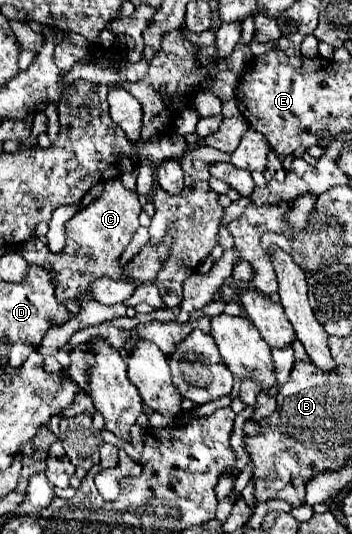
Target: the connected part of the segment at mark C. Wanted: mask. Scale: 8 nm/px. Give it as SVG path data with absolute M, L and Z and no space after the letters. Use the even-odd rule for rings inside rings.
M109 180L105 182L105 190L99 198L95 198L87 208L79 210L69 222L65 222L67 244L59 254L49 252L49 248L39 238L29 238L27 242L23 242L23 246L17 246L17 252L27 262L51 266L57 280L55 296L59 298L59 302L65 302L67 298L91 300L91 296L87 294L87 286L97 278L107 276L113 280L125 280L125 268L119 264L119 258L129 246L135 230L139 228L139 214L141 202L137 198L137 192L127 190L119 180Z

